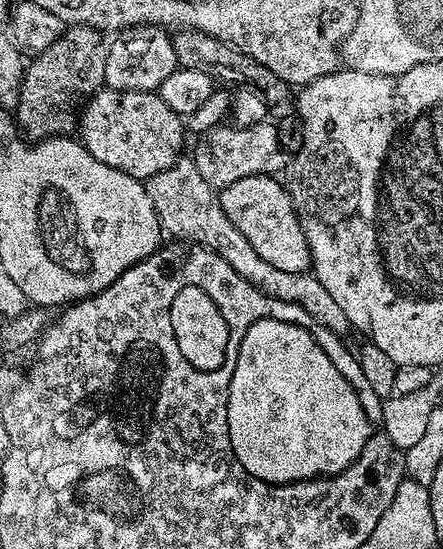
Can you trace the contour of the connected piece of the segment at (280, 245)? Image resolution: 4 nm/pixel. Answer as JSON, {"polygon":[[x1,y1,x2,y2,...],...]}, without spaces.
{"polygon":[[270,173,245,176,236,183,218,191,219,203,229,216,233,228,249,240,253,252,265,264,273,264,273,268,281,268,281,272,305,274,311,270,311,253,309,242,305,240,305,232,299,223,297,212,293,208,290,189,283,186]]}

